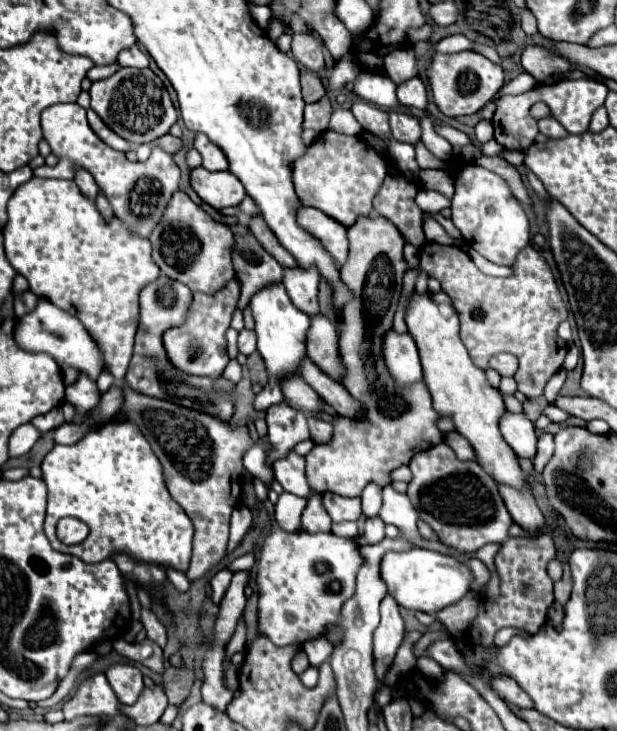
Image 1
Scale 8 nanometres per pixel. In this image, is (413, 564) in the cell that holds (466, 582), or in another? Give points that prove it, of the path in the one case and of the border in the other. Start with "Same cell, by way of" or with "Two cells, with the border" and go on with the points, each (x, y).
Same cell, by way of (419, 569)

